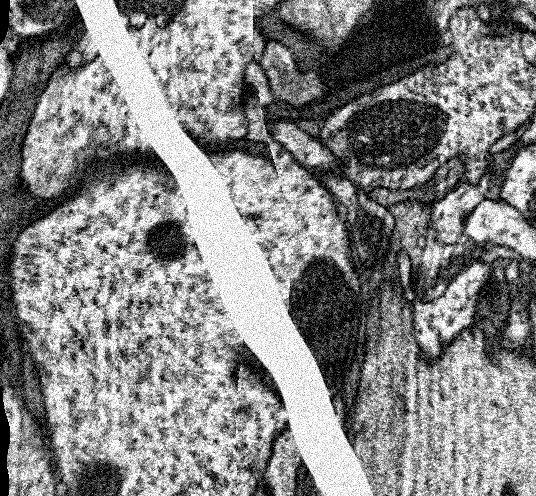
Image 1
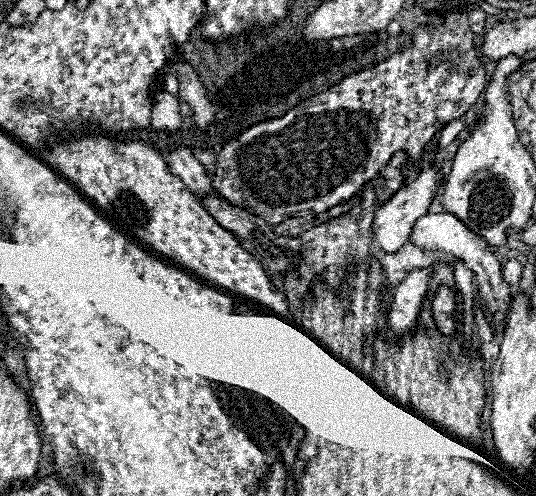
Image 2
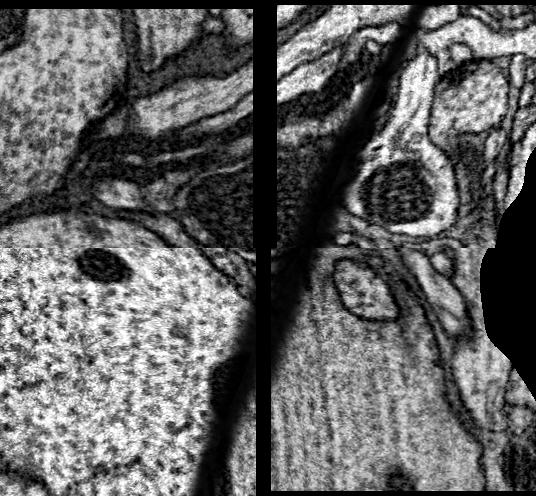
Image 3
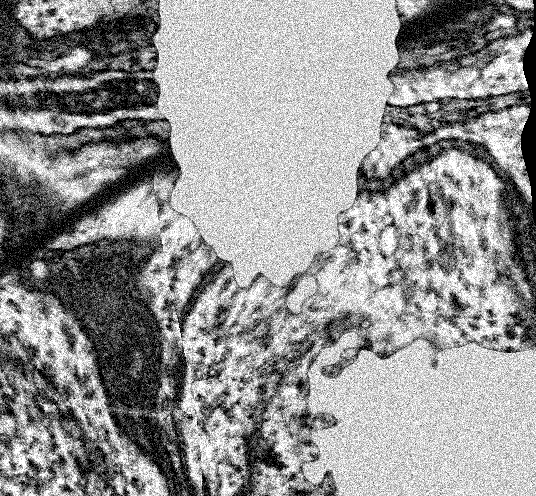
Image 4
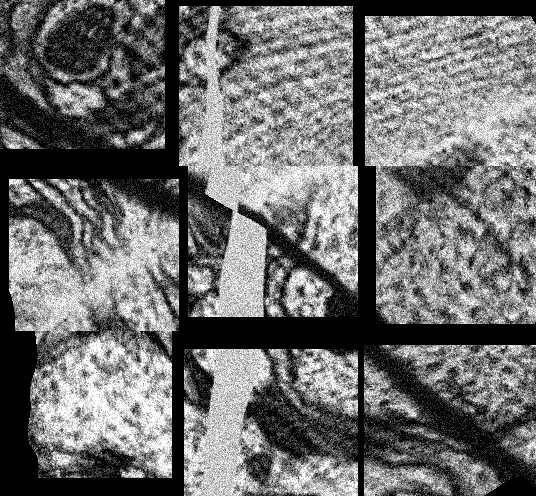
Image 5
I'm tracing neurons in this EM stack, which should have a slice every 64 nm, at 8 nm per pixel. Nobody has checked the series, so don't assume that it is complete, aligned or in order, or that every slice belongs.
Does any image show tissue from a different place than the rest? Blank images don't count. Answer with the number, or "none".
4

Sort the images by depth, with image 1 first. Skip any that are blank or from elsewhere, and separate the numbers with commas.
1, 2, 3, 5

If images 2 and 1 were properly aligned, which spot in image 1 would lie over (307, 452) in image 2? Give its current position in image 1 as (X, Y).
(364, 402)

